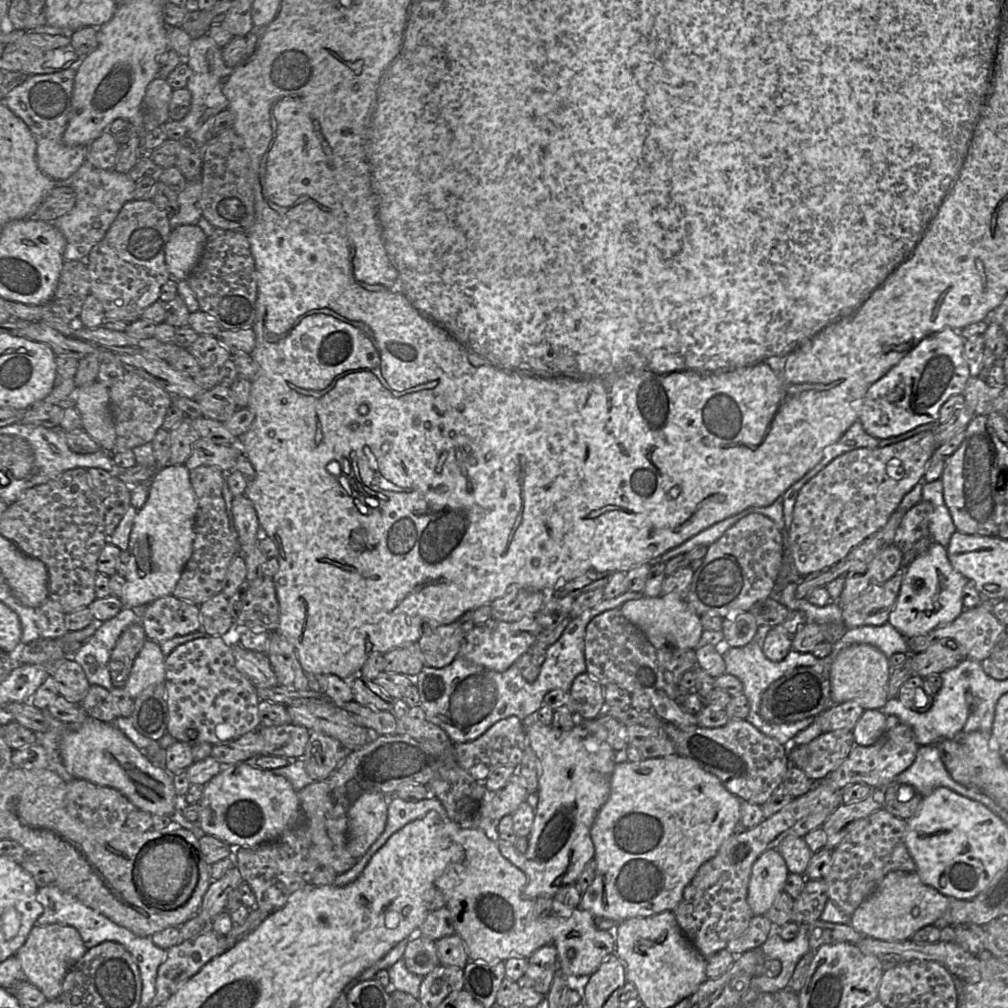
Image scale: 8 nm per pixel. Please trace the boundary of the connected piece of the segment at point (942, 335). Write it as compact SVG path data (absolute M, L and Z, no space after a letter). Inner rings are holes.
M952 328L922 339L884 376L867 390L858 407L858 421L877 439L899 436L918 426L936 422L942 405L953 395L962 394L974 366L964 354L964 338Z

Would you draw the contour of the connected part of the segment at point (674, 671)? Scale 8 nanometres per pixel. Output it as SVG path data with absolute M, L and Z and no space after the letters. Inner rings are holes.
M614 608L596 615L587 625L584 654L586 672L603 687L615 684L629 694L643 691L650 698L651 710L661 720L679 726L697 725L696 714L689 712L675 701L675 691L681 676L687 670L695 669L697 666L695 649L655 648L643 632L622 615L620 608Z

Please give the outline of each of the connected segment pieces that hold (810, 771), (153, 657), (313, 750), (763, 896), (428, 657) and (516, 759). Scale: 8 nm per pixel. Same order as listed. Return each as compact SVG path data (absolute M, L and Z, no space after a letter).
M852 731L825 732L808 744L788 747L788 759L808 778L820 782L848 757L854 745Z
M147 639L136 656L126 684L123 686L133 700L147 687L164 683L164 663L165 656L160 645Z
M317 731L309 732L302 760L307 774L313 781L322 781L339 767L347 751L332 737Z
M777 849L763 852L753 863L747 902L754 916L764 915L770 909L778 894L784 891L789 873Z
M460 621L425 628L418 640L424 666L442 668L449 665L458 656L466 629Z
M510 716L493 724L477 739L454 744L458 764L478 782L484 782L489 774L497 767L518 767L522 761L527 735L523 721L516 716Z

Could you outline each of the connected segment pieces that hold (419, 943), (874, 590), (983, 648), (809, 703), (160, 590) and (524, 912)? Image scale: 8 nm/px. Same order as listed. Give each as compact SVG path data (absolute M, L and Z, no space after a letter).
M415 934L408 940L403 960L410 972L420 976L428 975L440 965L436 941L426 936Z
M898 572L886 582L875 584L850 603L841 606L847 630L865 626L880 626L889 620L903 581Z
M983 599L983 601L979 605L973 608L965 609L953 622L944 626L939 626L926 635L907 638L907 643L910 652L912 654L921 653L934 644L946 643L946 640L954 640L959 646L959 649L961 650L964 658L969 658L978 662L982 662L985 658L987 658L990 655L999 638L1001 637L1002 633L1006 629L1006 626L1002 624L992 612L993 601L1000 600Z
M800 666L773 682L763 693L759 708L761 717L770 723L796 722L816 717L832 704L830 674L824 666Z
M184 464L157 469L149 482L149 496L138 510L130 533L129 562L123 594L124 608L148 605L172 595L181 573L192 555L197 498Z
M463 825L453 834L452 840L463 848L464 859L449 864L435 880L435 887L445 896L446 906L453 917L455 934L463 940L469 960L494 963L511 958L528 959L539 948L553 945L557 949L558 967L566 976L591 976L605 959L615 953L614 932L598 929L594 923L595 916L580 907L569 917L554 914L538 917L534 912L535 900L523 894L527 876L502 856L498 842L489 839L483 830Z

